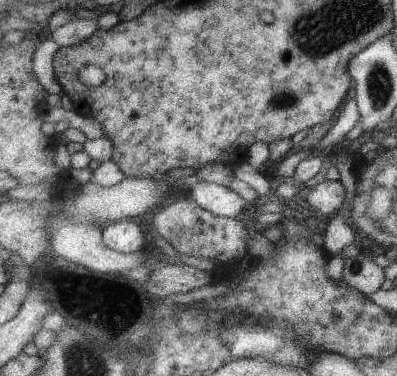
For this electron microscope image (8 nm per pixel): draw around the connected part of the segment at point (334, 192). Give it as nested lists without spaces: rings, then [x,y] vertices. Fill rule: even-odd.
[[[326,180],[305,192],[313,207],[329,217],[345,206],[345,189],[341,180]]]

